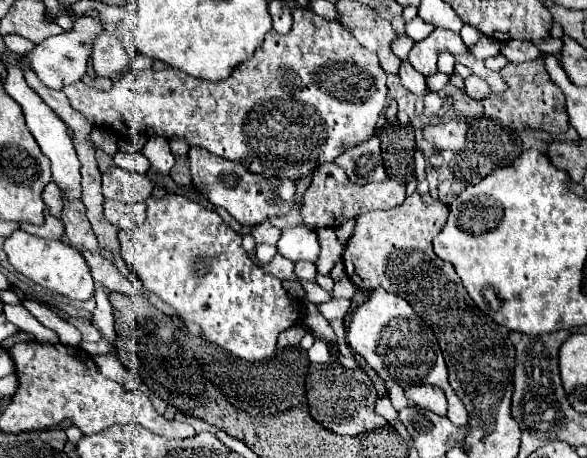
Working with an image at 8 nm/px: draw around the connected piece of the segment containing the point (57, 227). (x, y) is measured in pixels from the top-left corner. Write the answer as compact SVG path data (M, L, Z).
M46 214L46 222L40 226L31 226L29 223L22 223L21 229L40 236L40 238L62 238L64 236L64 224L60 218Z

